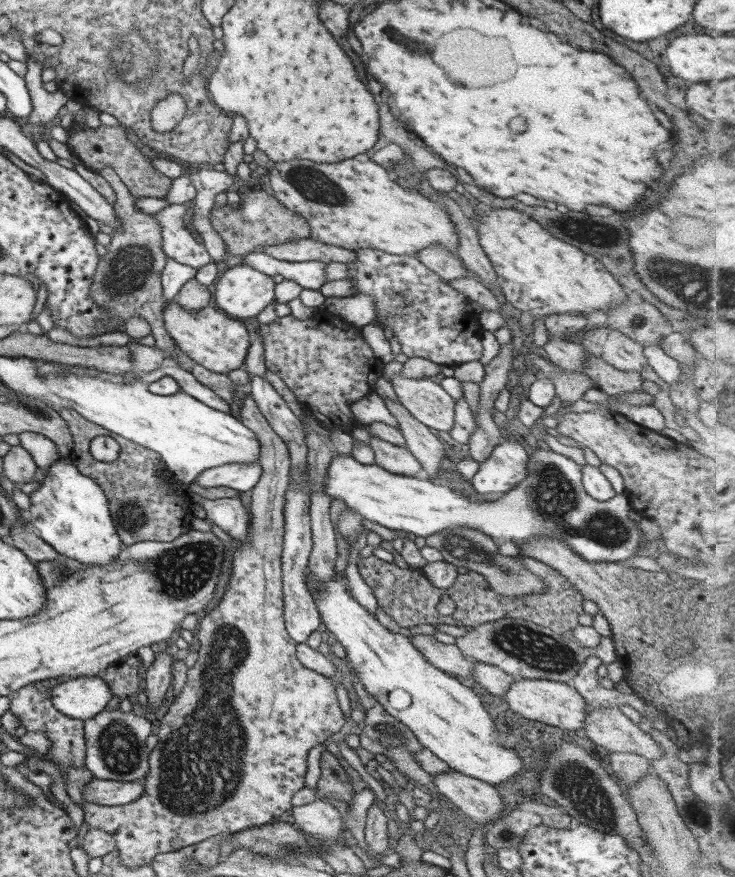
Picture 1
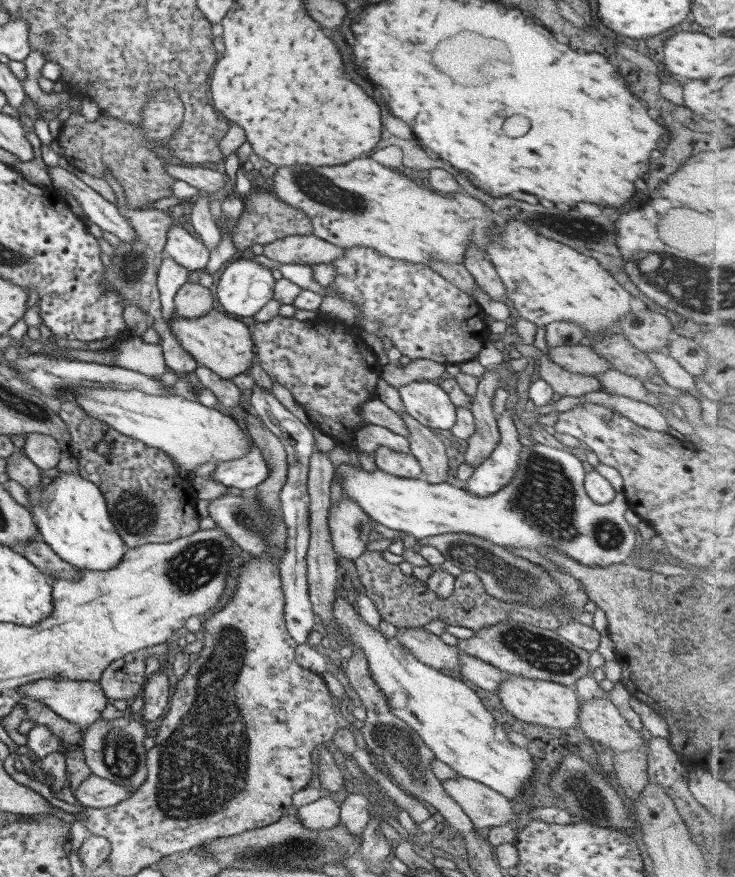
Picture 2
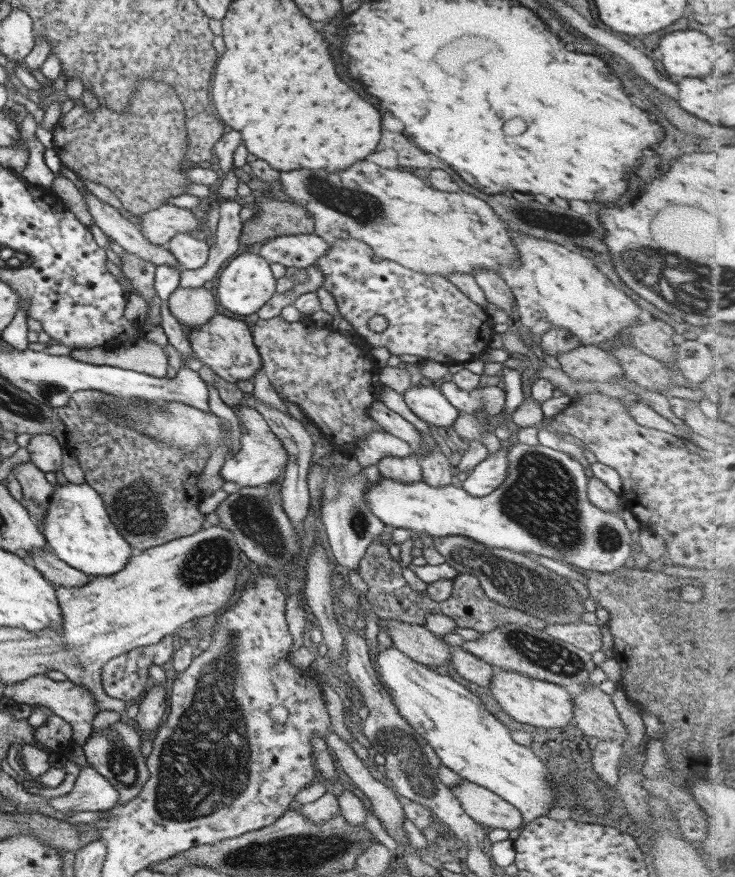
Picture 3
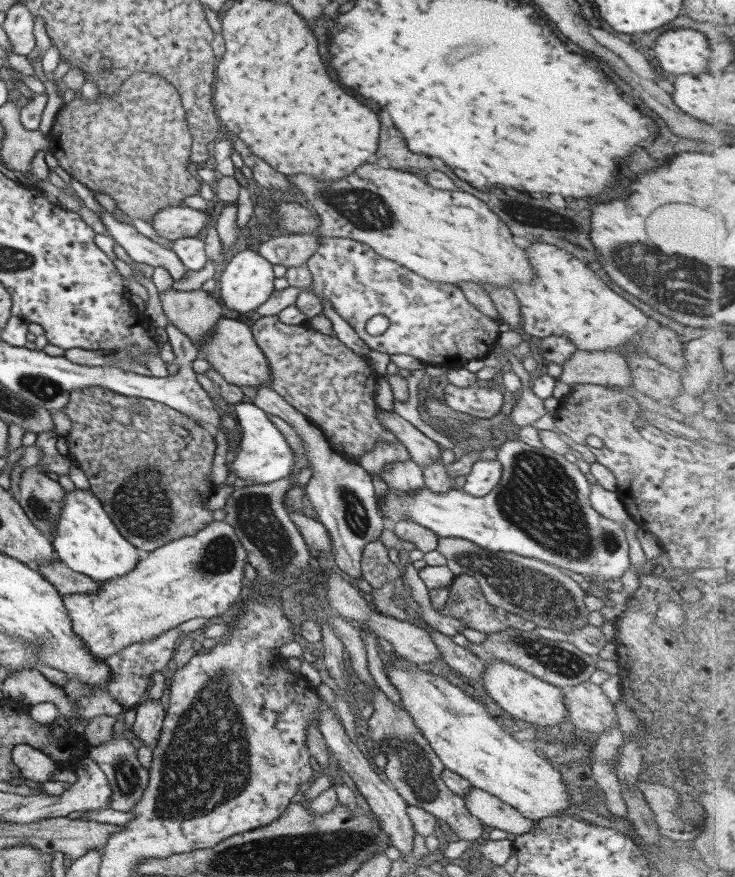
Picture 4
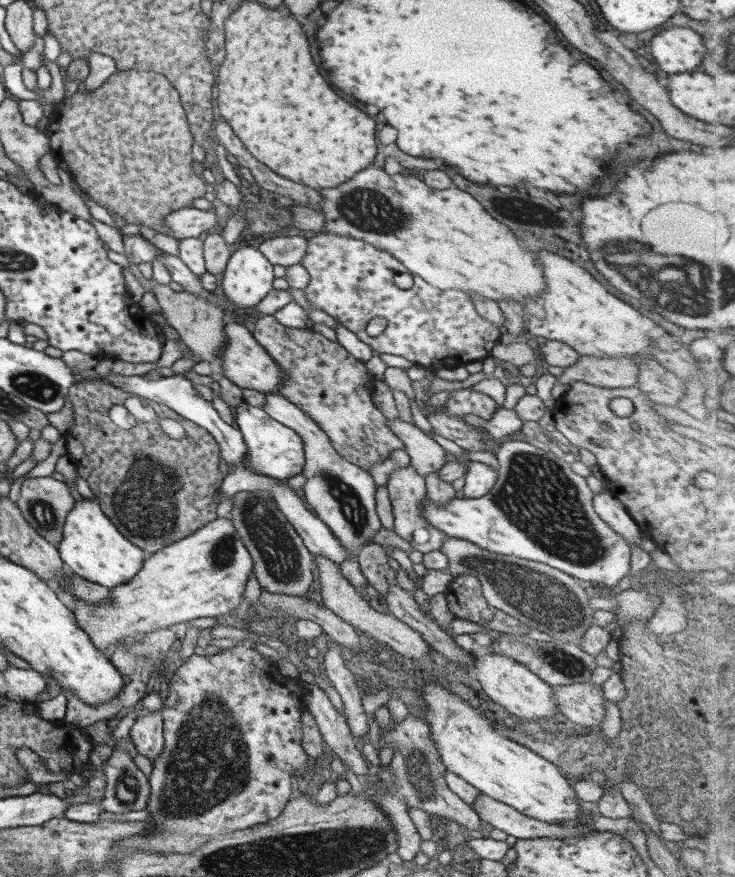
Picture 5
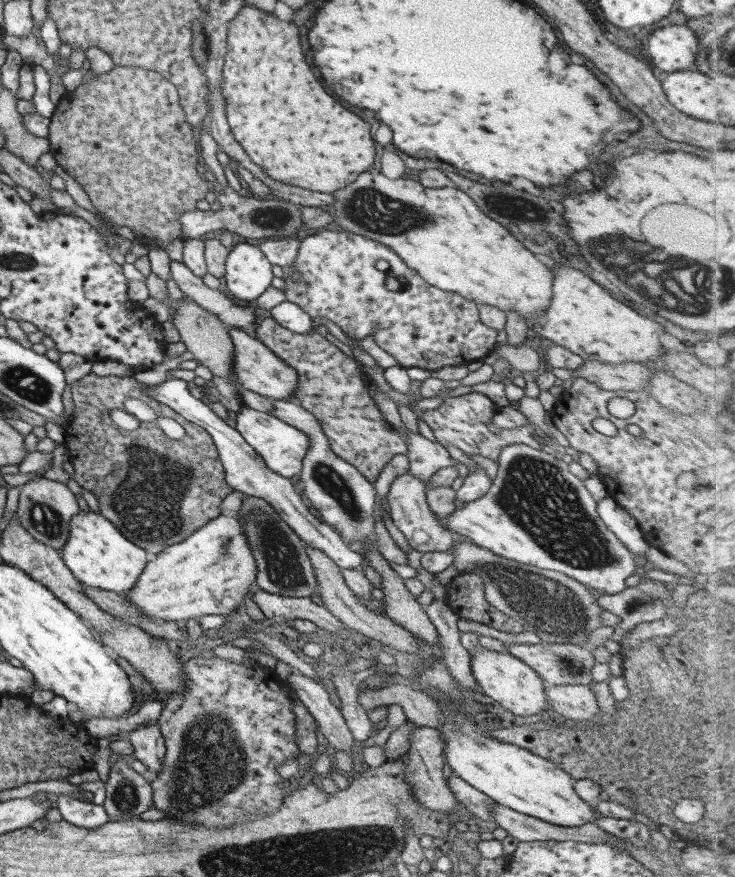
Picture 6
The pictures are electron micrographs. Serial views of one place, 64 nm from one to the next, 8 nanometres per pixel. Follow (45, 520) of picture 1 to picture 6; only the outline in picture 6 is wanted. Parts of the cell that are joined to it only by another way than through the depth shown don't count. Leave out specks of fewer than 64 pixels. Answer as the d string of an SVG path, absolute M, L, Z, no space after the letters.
M79 510L70 520L68 540L62 547L62 560L83 586L108 590L123 597L136 586L151 555L130 542L103 515L94 511Z

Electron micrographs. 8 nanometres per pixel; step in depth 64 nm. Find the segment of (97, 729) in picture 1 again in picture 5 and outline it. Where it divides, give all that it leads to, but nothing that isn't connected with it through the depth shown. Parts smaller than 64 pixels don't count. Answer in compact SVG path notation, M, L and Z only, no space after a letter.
M112 747L111 756L103 764L107 785L100 803L102 810L114 814L144 810L151 791L149 777L138 769L126 748Z

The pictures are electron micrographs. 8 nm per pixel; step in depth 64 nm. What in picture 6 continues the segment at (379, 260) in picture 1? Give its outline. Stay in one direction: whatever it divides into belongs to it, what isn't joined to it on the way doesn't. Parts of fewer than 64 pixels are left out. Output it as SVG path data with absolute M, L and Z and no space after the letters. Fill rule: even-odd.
M322 230L314 235L302 239L296 261L284 268L285 300L295 302L307 312L312 320L319 316L329 318L345 332L346 336L352 336L362 343L368 343L377 347L384 354L391 354L403 367L416 366L424 370L435 371L442 367L456 367L468 365L472 361L483 360L491 350L495 348L497 330L486 326L479 319L479 308L474 301L465 299L456 293L440 290L428 284L415 270L412 270L392 249L384 246L382 242L376 242L364 235L351 232L338 232ZM378 260L385 260L390 265L387 272L376 268ZM298 271L303 279L300 283L294 283L290 276ZM390 276L408 279L408 285L396 291L388 290L384 280ZM378 324L378 329L372 327ZM375 331L372 342L368 342L368 336Z

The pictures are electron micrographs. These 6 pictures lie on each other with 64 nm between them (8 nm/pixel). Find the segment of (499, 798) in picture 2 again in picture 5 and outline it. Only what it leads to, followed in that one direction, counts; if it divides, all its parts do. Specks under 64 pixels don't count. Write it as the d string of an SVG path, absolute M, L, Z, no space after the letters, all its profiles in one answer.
M480 793L471 807L479 818L494 829L504 831L516 838L564 838L574 835L587 835L590 831L598 831L589 821L584 821L574 827L564 827L560 824L547 823L540 819L530 818L511 806Z

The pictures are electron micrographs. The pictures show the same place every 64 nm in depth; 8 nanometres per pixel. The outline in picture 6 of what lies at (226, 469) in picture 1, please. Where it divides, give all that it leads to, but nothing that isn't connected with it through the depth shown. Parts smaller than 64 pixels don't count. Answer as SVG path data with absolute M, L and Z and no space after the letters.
M248 405L242 406L240 412L233 416L232 423L244 440L258 453L258 457L264 460L266 467L272 473L288 479L301 475L302 460L308 454L309 436L307 434L282 422L270 413L254 410Z

